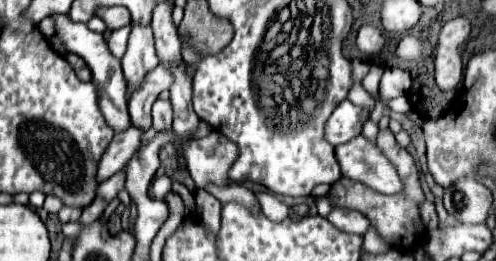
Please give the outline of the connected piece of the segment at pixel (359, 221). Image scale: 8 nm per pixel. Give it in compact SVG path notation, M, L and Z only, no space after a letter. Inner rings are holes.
M333 208L331 214L327 216L331 224L335 224L339 230L349 232L349 234L359 234L363 236L369 228L369 220L357 212L357 210L345 210L345 208Z

